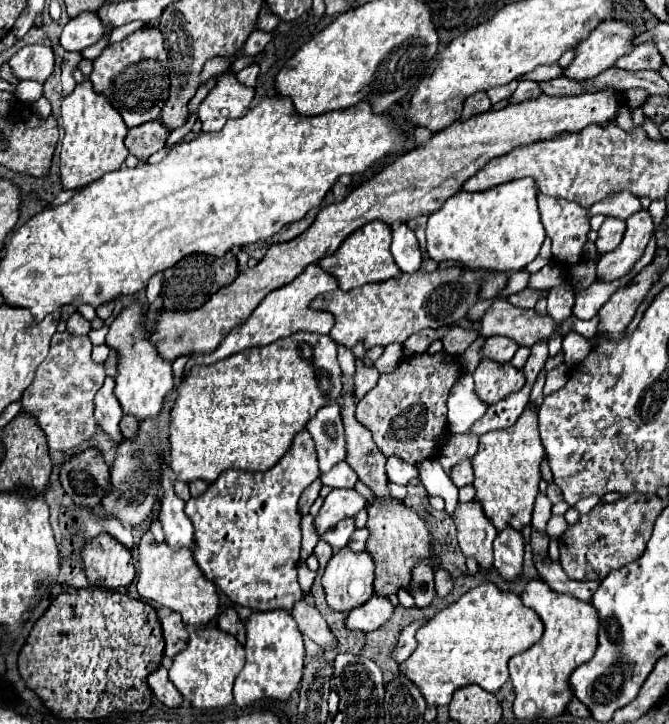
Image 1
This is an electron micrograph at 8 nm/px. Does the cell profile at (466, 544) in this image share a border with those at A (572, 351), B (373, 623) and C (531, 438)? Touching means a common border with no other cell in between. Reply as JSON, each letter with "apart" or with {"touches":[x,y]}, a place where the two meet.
{"A":"apart","B":"apart","C":{"touches":[485,515]}}

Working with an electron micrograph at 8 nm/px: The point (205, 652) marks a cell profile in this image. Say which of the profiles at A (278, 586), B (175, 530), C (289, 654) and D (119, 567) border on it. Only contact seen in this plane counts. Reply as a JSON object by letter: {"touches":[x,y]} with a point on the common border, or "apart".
{"A":"apart","B":"apart","C":{"touches":[238,672]},"D":"apart"}

